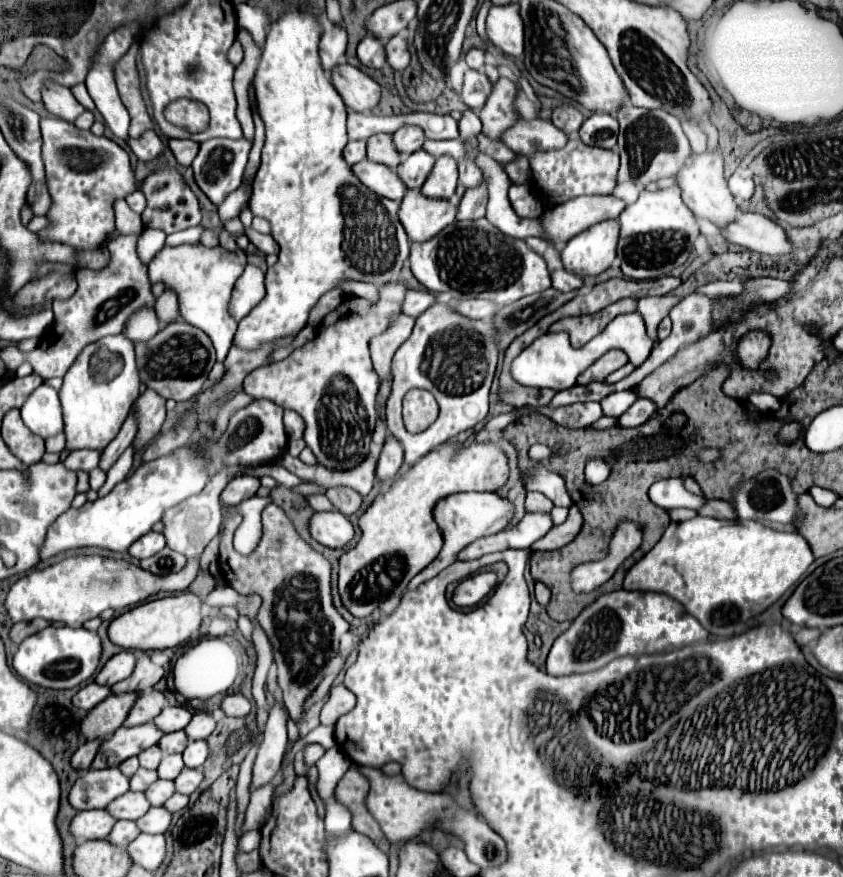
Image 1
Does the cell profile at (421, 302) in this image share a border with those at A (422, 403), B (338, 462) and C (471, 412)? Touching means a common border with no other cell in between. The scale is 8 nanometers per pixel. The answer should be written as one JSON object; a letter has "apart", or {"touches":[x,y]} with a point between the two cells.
{"A":"apart","B":{"touches":[402,301]},"C":{"touches":[426,309]}}

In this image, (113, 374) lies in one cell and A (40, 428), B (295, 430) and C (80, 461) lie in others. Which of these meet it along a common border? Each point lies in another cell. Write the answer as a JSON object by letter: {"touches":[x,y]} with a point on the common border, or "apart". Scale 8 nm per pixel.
{"A":{"touches":[61,411]},"B":"apart","C":{"touches":[86,448]}}

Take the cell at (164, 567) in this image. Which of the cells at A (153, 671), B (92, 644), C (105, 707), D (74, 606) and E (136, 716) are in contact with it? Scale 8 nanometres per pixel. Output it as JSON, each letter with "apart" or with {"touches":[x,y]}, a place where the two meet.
{"A":"apart","B":"apart","C":"apart","D":{"touches":[162,575]},"E":"apart"}

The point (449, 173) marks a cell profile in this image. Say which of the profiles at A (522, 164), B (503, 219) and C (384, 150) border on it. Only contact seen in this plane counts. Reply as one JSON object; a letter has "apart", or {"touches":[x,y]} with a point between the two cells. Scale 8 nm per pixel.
{"A":"apart","B":"apart","C":"apart"}

